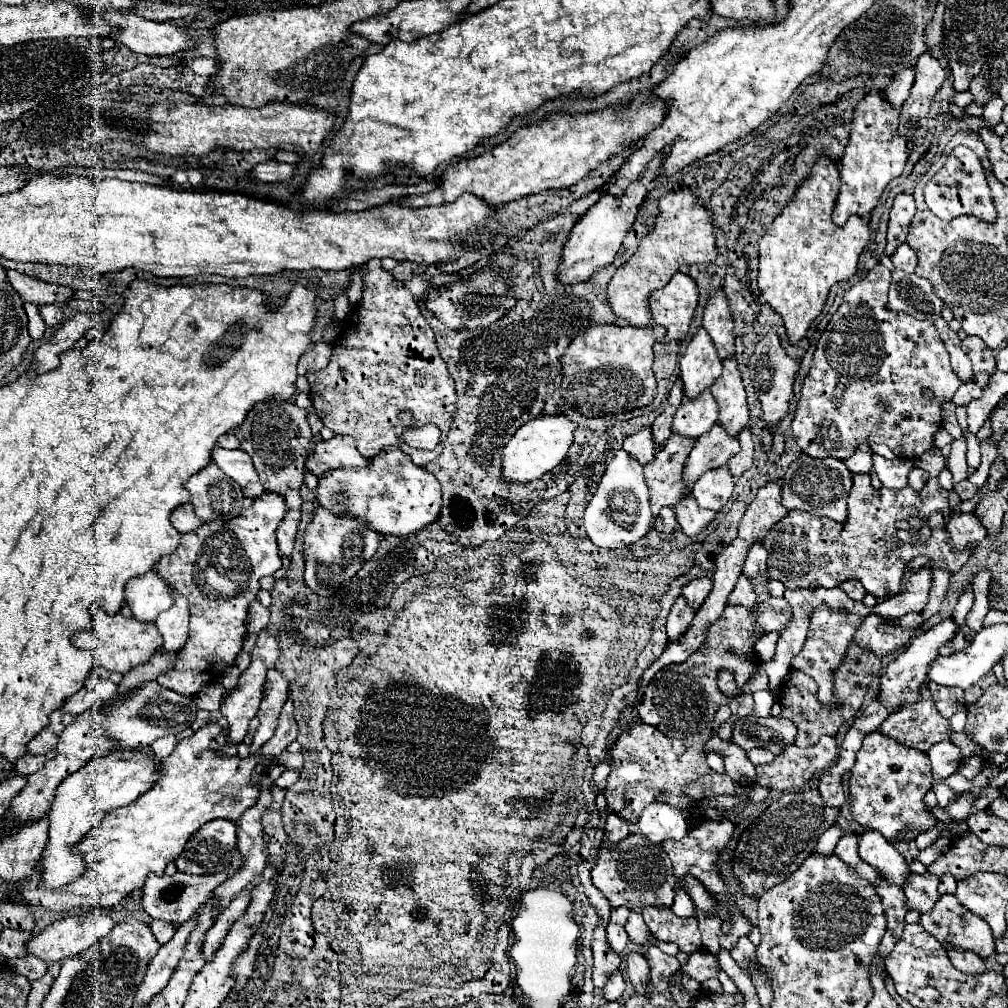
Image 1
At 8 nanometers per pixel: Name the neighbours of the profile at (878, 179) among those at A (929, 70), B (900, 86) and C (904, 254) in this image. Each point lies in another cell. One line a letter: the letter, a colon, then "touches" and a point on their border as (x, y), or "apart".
A: touches (900, 134)
B: touches (888, 102)
C: apart

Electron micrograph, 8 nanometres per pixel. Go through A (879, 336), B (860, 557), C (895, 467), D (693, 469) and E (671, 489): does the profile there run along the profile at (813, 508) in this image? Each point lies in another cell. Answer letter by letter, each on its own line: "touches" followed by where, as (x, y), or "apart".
A: touches (823, 457)
B: touches (829, 517)
C: apart
D: apart
E: apart

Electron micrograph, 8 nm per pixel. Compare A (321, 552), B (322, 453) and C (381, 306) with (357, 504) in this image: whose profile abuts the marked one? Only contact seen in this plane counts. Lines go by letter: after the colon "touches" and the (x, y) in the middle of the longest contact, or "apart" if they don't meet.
A: touches (350, 517)
B: touches (345, 467)
C: touches (402, 451)

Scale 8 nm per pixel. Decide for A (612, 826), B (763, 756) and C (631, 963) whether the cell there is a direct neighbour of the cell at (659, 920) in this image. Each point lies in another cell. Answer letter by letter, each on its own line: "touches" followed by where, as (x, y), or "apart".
A: apart
B: apart
C: apart

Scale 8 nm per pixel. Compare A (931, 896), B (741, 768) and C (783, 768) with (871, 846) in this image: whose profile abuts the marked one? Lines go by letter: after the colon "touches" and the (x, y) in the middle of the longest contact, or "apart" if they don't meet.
A: touches (905, 879)
B: apart
C: apart

